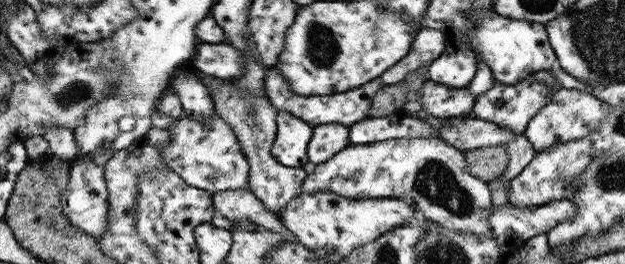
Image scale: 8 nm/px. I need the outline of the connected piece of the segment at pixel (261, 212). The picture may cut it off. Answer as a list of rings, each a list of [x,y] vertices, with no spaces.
[[[230,189],[214,192],[212,197],[214,210],[231,222],[249,219],[273,232],[286,234],[293,242],[297,237],[279,220],[279,216],[270,213],[266,207],[246,189]]]

